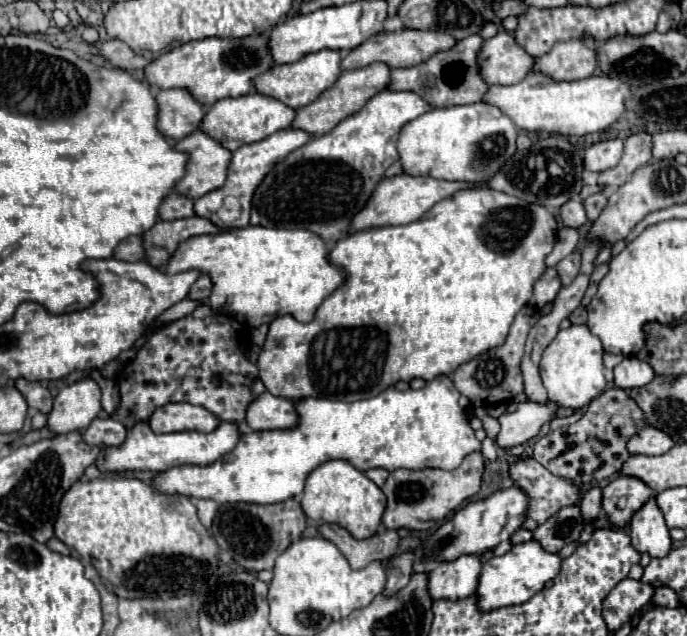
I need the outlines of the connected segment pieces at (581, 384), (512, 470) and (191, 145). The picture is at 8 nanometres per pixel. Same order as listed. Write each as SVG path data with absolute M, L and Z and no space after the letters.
M571 325L569 329L561 329L557 337L547 345L541 359L541 379L549 393L549 401L557 407L567 409L583 409L589 401L605 391L605 367L603 367L603 347L601 341L589 333L587 325Z
M533 457L527 459L519 459L515 463L509 465L509 477L511 481L527 495L527 513L525 513L525 521L521 525L521 529L529 529L535 531L539 525L543 525L553 513L557 513L561 507L567 505L579 505L579 501L583 499L583 491L581 487L577 487L573 481L567 481L563 477L557 477L553 473L549 473L541 463L537 463Z
M193 131L189 137L175 141L173 147L189 155L185 177L179 179L173 187L175 193L199 199L225 183L231 151L223 149L217 141L201 131Z

